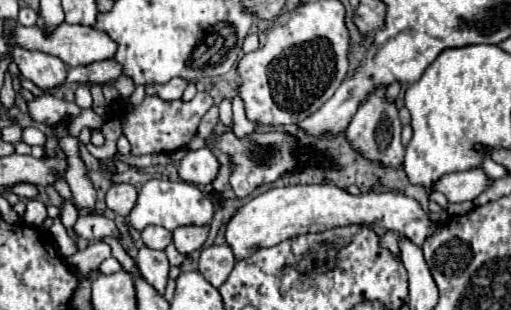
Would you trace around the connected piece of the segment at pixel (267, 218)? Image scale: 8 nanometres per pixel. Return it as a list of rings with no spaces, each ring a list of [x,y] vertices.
[[[296,185],[296,187],[282,187],[270,189],[246,205],[242,205],[226,223],[226,243],[232,249],[236,259],[246,259],[262,247],[278,245],[290,237],[326,231],[338,225],[370,225],[396,231],[400,235],[410,237],[416,245],[422,245],[430,233],[434,233],[434,225],[428,215],[422,211],[420,203],[412,197],[402,193],[384,191],[384,193],[360,193],[350,195],[348,191],[332,185]]]

